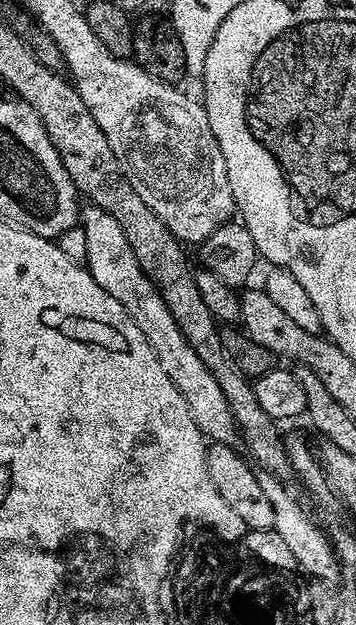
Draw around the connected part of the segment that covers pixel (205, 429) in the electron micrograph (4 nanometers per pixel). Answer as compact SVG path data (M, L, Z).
M86 205L80 211L80 225L84 229L84 238L88 251L84 264L90 276L120 305L124 305L124 313L136 321L136 329L144 333L148 345L156 353L160 366L168 377L172 377L172 385L180 389L180 397L188 405L188 413L192 413L192 421L200 429L200 433L207 440L216 443L229 443L231 445L239 442L238 427L232 417L232 409L228 409L228 397L224 397L224 389L216 382L216 377L200 361L196 349L188 345L184 333L180 333L180 325L176 325L176 317L168 309L164 297L158 291L158 287L144 273L140 261L136 261L136 253L132 253L132 245L128 245L128 237L124 237L124 229L112 218L112 213L104 213L104 209L93 205Z

